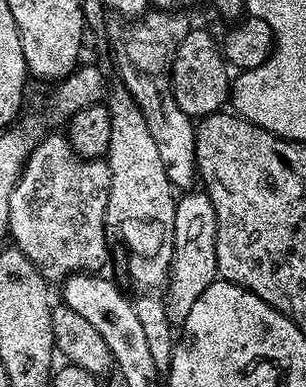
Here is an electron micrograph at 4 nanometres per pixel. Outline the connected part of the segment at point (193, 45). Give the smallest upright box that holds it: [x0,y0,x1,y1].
[173,27,231,118]

